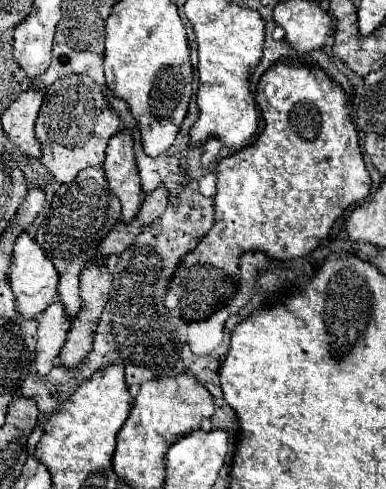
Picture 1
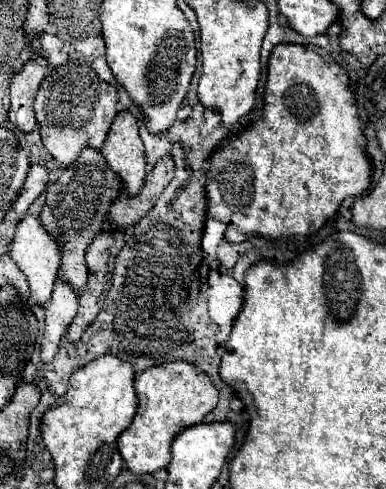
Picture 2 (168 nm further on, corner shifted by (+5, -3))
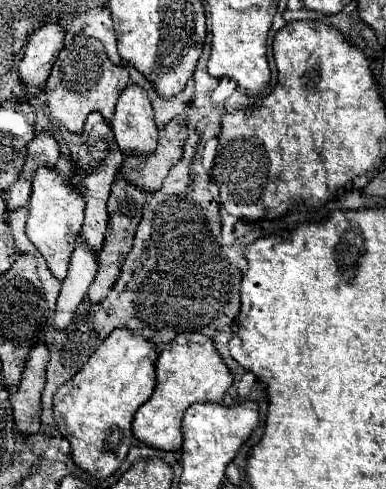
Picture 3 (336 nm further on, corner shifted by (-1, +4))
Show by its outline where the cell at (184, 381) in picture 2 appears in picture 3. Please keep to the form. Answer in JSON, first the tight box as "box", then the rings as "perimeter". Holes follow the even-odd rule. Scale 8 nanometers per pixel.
{"box":[133,333,233,451],"perimeter":[[[181,333],[171,343],[163,347],[155,363],[157,385],[151,399],[139,407],[133,419],[133,437],[157,451],[179,451],[183,443],[181,419],[183,413],[197,401],[201,403],[221,403],[225,391],[231,387],[233,377],[215,351],[211,339],[201,333]]]}

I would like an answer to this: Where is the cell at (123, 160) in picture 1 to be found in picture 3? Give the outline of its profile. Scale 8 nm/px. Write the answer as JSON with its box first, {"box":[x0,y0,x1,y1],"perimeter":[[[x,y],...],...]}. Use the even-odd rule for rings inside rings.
{"box":[111,85,159,157],"perimeter":[[[131,85],[121,93],[111,119],[111,129],[123,153],[149,157],[155,151],[159,129],[153,123],[153,107],[145,89]]]}

